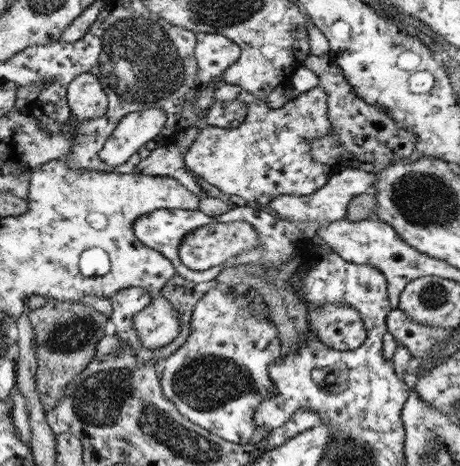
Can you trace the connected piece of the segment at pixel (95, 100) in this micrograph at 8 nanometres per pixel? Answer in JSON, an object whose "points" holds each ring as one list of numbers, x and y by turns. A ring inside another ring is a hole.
{"points":[[88,72,76,76,67,87,67,103,71,110,69,122,78,124,86,118,106,114,107,94,99,78]]}

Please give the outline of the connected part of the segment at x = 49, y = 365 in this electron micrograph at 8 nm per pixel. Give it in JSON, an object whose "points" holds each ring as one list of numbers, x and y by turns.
{"points":[[46,299,43,308,31,310,27,316,35,333,36,392,48,412,57,407,61,396,65,396,66,387,93,361,98,341,105,335,109,318,79,302]]}

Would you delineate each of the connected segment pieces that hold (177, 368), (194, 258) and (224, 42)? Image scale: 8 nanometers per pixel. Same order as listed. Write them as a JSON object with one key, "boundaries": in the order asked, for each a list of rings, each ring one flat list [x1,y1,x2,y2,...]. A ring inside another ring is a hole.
{"boundaries":[[[219,287,206,291,192,309,188,339,166,359,160,378,163,393,176,405,181,415,211,434,234,444,243,445,252,438,256,430,254,413,269,394,277,392,268,365,278,361,284,354,279,334,270,320,269,306,264,304,259,294,260,292,253,291,244,296,232,296,224,294]],[[249,222,214,223,195,228,192,232,189,232,188,236,183,238,181,245,178,247,178,254,179,259,190,270,208,270,213,268,213,266,222,264,230,256,260,248,260,246,260,233]],[[197,33,195,57,198,72,195,84,191,86,191,94,186,97,188,104,195,104,201,88,212,79,222,80,224,71,239,59,241,50,229,38,216,33]]]}

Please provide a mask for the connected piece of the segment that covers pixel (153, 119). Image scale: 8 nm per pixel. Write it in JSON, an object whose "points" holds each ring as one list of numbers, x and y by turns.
{"points":[[156,108,128,113,100,149,99,157,103,167,124,164,163,129,166,119,166,113]]}

